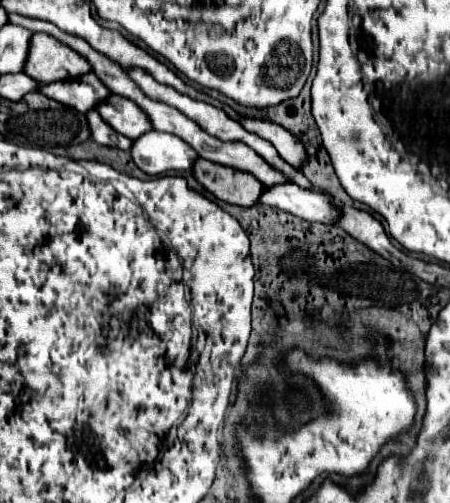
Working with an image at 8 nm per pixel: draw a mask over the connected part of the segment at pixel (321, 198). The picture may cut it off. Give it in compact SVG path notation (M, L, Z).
M294 183L266 187L260 195L260 203L288 211L304 221L318 221L326 225L332 225L332 221L338 217L338 211L328 207L330 197L326 193L302 191Z

